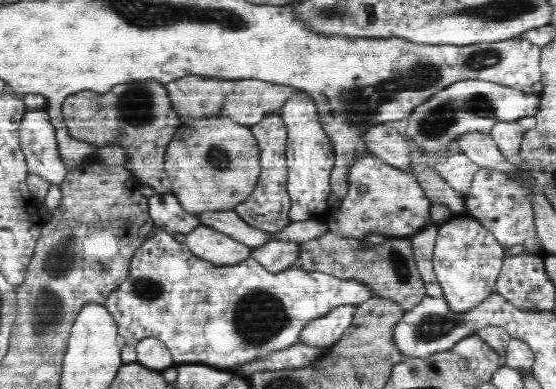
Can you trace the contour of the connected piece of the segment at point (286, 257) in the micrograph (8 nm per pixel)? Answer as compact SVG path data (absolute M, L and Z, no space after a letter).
M275 240L254 248L250 257L258 261L267 271L279 273L297 264L300 257L300 243Z

